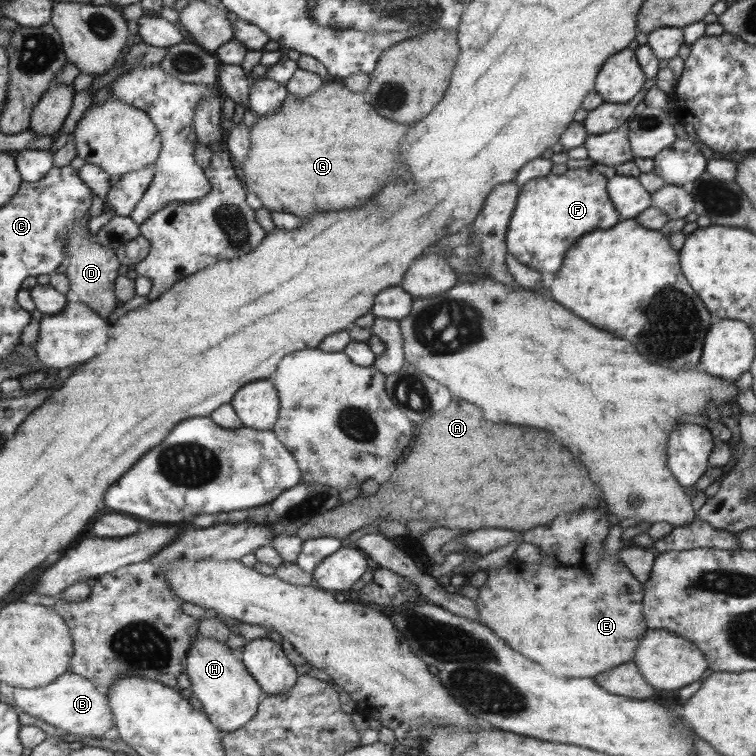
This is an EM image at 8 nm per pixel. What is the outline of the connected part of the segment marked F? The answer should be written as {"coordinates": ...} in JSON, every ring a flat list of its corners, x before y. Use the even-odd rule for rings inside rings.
{"coordinates":[[595,167,568,169,562,175,550,172,542,178,528,180,520,188,520,194,517,196,517,208,513,211,512,222,509,223,506,237,508,251,518,262,547,277,561,270,561,267,564,266,565,256,574,242,598,228,606,230,606,228,616,227,622,220,616,206,610,202,610,198,606,198,606,178]]}

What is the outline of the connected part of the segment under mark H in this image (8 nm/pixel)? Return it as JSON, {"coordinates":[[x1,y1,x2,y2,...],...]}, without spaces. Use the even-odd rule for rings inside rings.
{"coordinates":[[198,632,193,646,190,646,186,674,191,682,193,696,200,700,206,716,222,732,237,731,257,715,261,700,264,699,264,689,245,667,244,661,234,656,234,651,226,642,204,637]]}

